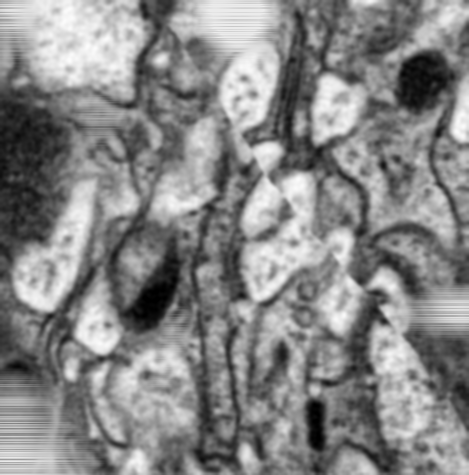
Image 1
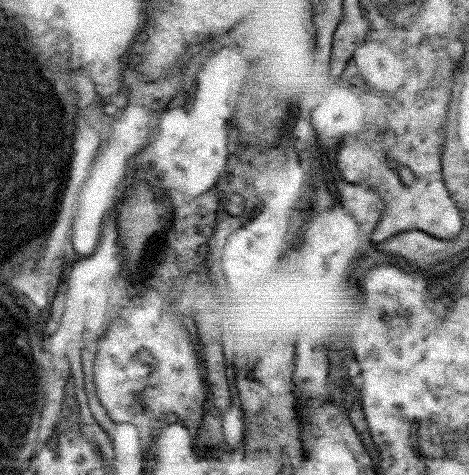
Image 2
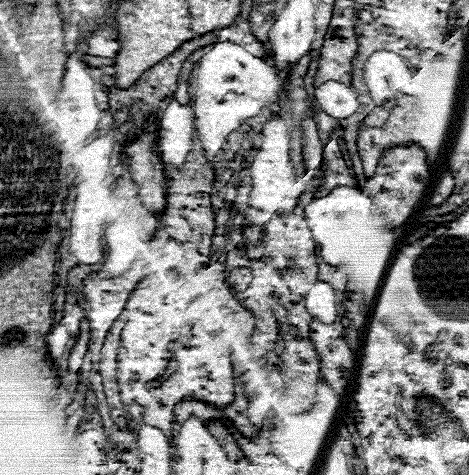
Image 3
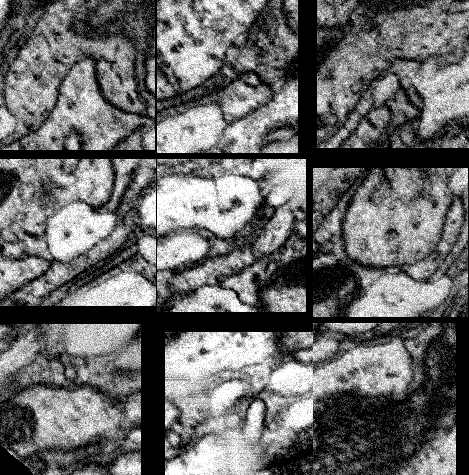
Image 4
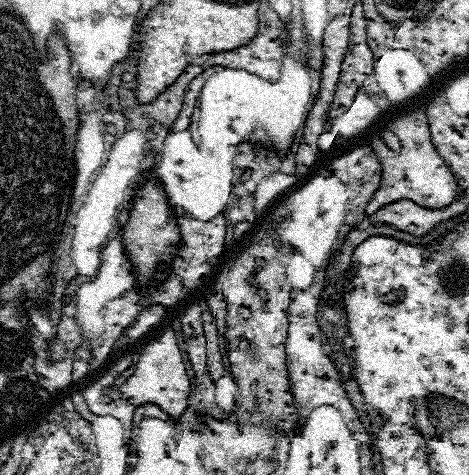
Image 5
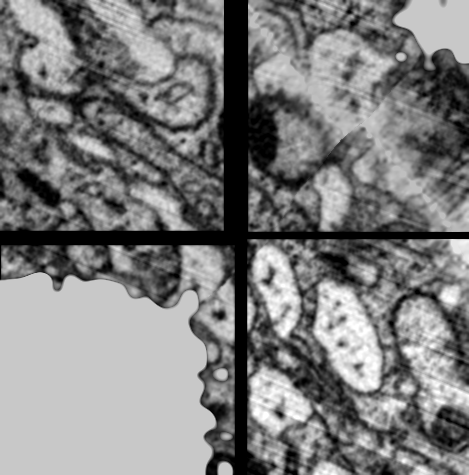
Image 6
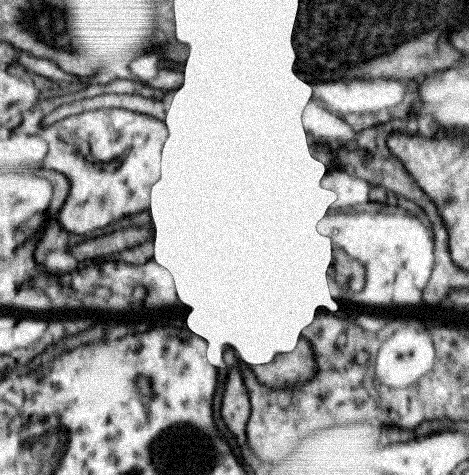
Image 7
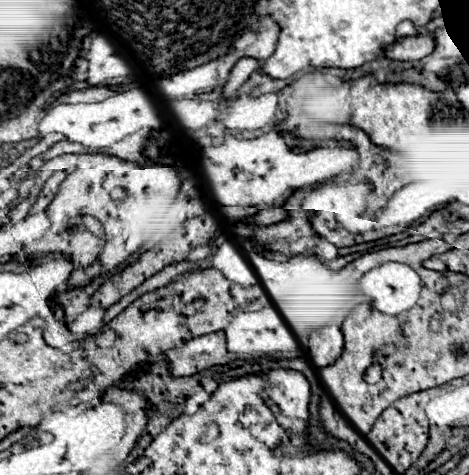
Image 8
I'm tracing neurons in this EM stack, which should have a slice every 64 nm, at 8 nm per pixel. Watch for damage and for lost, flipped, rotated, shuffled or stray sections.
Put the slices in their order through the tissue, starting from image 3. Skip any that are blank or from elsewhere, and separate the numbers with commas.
3, 7, 5, 2, 8, 4, 1, 6

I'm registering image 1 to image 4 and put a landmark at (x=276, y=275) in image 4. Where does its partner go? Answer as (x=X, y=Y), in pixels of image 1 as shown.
(x=179, y=255)

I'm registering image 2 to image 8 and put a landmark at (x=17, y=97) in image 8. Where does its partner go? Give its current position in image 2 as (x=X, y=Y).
(x=23, y=371)

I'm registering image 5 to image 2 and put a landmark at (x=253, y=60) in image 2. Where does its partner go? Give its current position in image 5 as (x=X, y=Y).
(x=258, y=84)

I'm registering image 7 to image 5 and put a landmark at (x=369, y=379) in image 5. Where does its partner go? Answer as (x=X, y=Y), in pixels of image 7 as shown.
(x=74, y=366)

